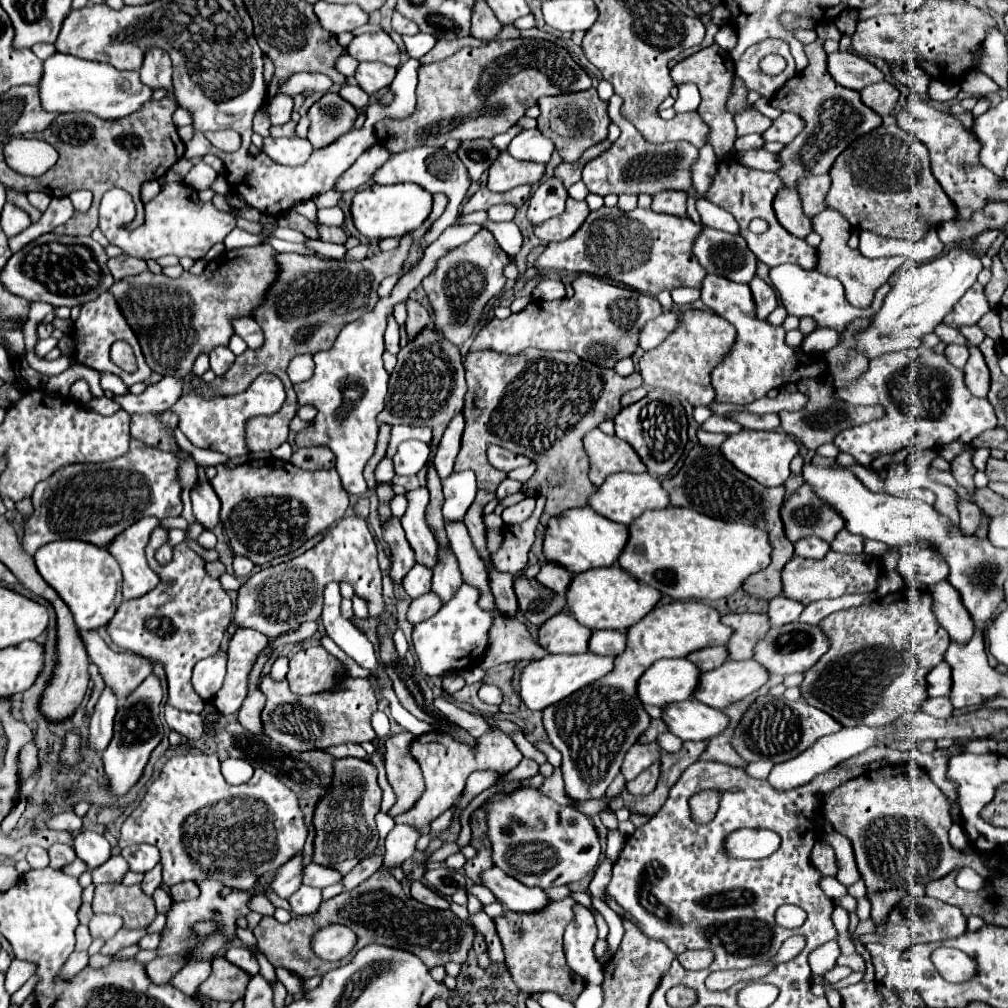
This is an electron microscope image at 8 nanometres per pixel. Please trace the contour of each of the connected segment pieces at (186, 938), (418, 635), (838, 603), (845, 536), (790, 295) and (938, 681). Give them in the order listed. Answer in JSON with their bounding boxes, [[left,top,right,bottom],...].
[[159,879,249,961],[413,585,491,677],[799,595,873,625],[831,529,863,553],[771,265,891,337],[927,663,951,697]]

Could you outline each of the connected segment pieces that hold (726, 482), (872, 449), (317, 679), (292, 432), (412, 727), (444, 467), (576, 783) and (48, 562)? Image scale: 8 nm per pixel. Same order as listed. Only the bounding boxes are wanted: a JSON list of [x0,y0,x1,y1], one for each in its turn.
[[665,445,793,601],[833,347,997,475],[287,647,345,695],[287,415,313,452],[379,687,433,737],[433,413,463,479],[543,601,733,801],[35,539,121,629]]

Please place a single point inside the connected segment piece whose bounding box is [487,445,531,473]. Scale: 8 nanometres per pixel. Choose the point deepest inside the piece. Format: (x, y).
(502, 459)

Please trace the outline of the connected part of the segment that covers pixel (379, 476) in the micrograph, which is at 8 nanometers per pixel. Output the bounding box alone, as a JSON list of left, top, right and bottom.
[375,457,395,483]

